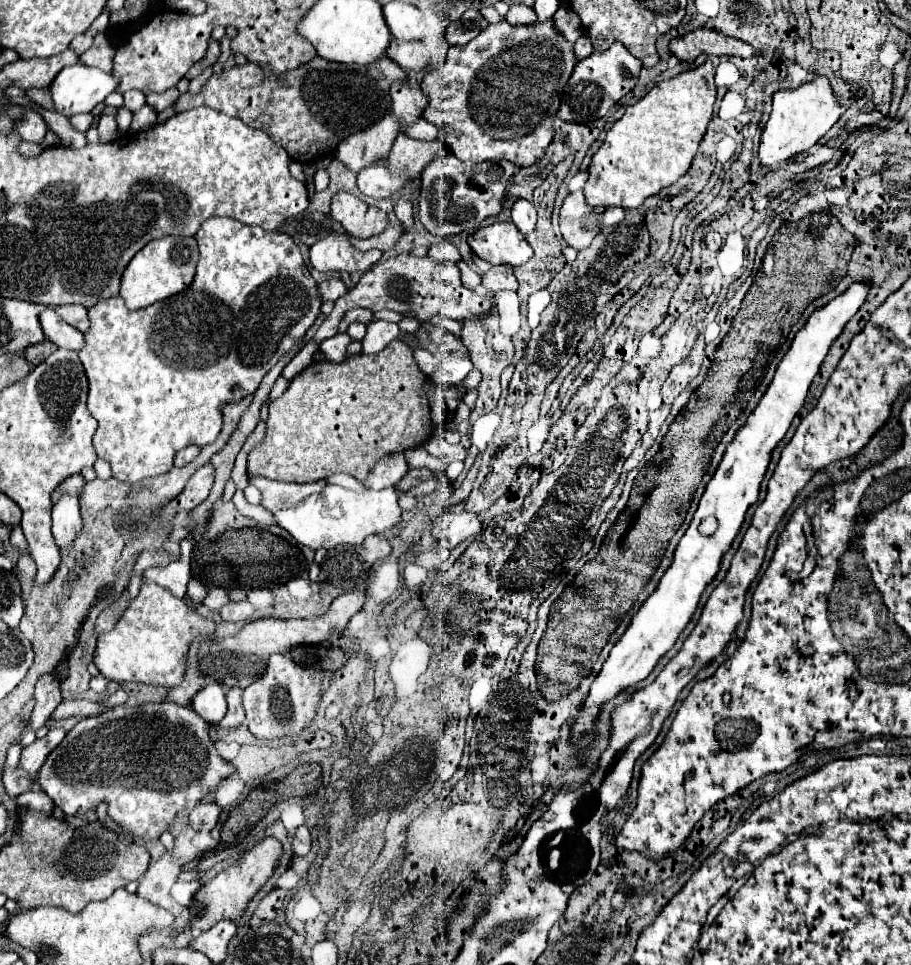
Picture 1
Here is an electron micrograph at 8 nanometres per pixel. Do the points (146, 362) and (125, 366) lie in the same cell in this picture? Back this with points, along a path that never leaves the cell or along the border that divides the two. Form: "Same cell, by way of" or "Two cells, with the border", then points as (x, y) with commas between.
Same cell, by way of (141, 354)

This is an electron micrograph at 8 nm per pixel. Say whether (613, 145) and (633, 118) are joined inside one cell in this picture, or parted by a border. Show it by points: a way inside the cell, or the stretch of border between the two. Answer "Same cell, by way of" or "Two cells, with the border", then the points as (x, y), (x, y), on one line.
Same cell, by way of (630, 136)

